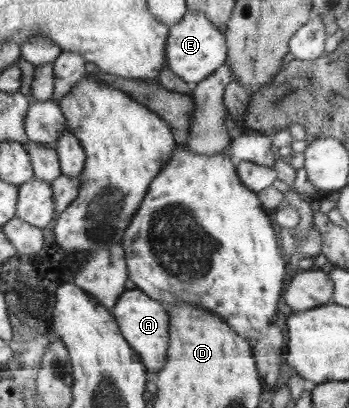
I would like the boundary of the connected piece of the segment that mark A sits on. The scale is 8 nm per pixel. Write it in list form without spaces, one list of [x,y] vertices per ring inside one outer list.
[[[140,289],[126,291],[113,309],[115,319],[119,321],[119,328],[126,340],[142,356],[143,364],[148,372],[160,372],[168,359],[170,347],[171,313],[158,300],[151,299]]]

